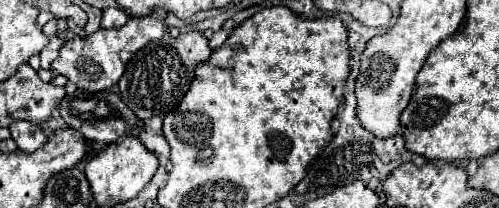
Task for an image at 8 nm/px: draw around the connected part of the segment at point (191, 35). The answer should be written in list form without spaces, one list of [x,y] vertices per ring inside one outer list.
[[[196,30],[180,34],[178,38],[168,36],[156,42],[148,42],[126,64],[126,72],[120,78],[120,96],[134,110],[134,114],[138,114],[140,120],[148,120],[152,116],[164,118],[180,104],[184,94],[190,90],[196,66],[210,54],[212,50],[206,36]]]

